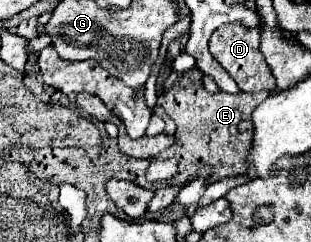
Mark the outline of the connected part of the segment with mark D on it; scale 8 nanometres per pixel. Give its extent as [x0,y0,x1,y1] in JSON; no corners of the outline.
[210,24,276,92]

